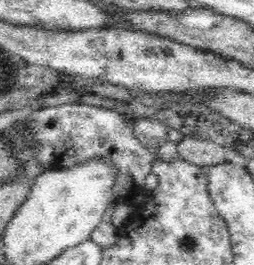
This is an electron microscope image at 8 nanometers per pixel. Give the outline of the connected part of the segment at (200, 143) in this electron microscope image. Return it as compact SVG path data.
M183 136L177 147L183 160L203 169L228 163L225 148L217 142Z

